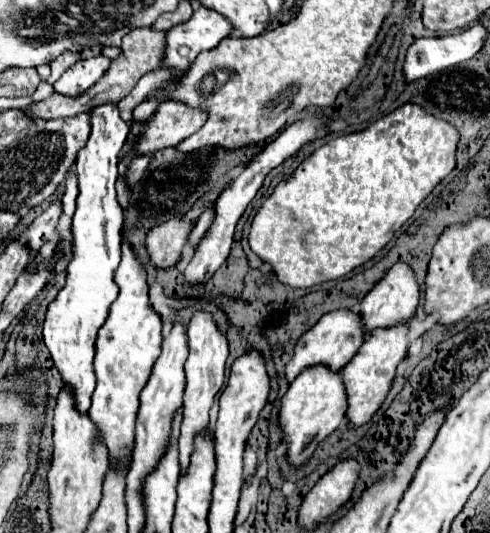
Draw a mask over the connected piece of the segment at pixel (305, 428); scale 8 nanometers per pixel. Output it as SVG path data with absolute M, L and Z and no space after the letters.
M314 364L296 376L290 390L284 394L280 408L280 426L288 442L288 458L292 464L304 464L312 456L318 442L346 422L346 400L348 394L340 370L332 370L326 364Z

